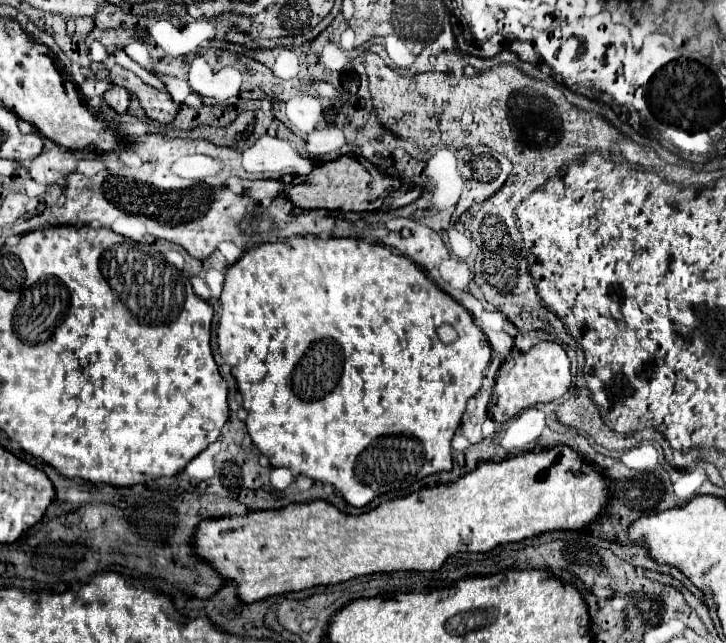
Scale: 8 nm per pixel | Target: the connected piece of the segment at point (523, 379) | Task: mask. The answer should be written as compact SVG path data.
M541 341L531 351L519 353L517 357L511 357L501 365L493 385L489 417L497 423L505 423L523 409L563 397L569 391L569 387L571 387L571 373L569 373L567 353L559 343Z

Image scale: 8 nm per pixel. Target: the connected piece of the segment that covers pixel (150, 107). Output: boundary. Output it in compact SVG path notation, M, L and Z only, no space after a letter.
M115 65L109 71L109 79L113 85L125 87L135 99L139 99L139 105L143 107L145 115L153 121L159 121L163 125L171 123L179 111L179 105L171 99L169 93L163 93L151 85L145 85L137 75L131 71Z

